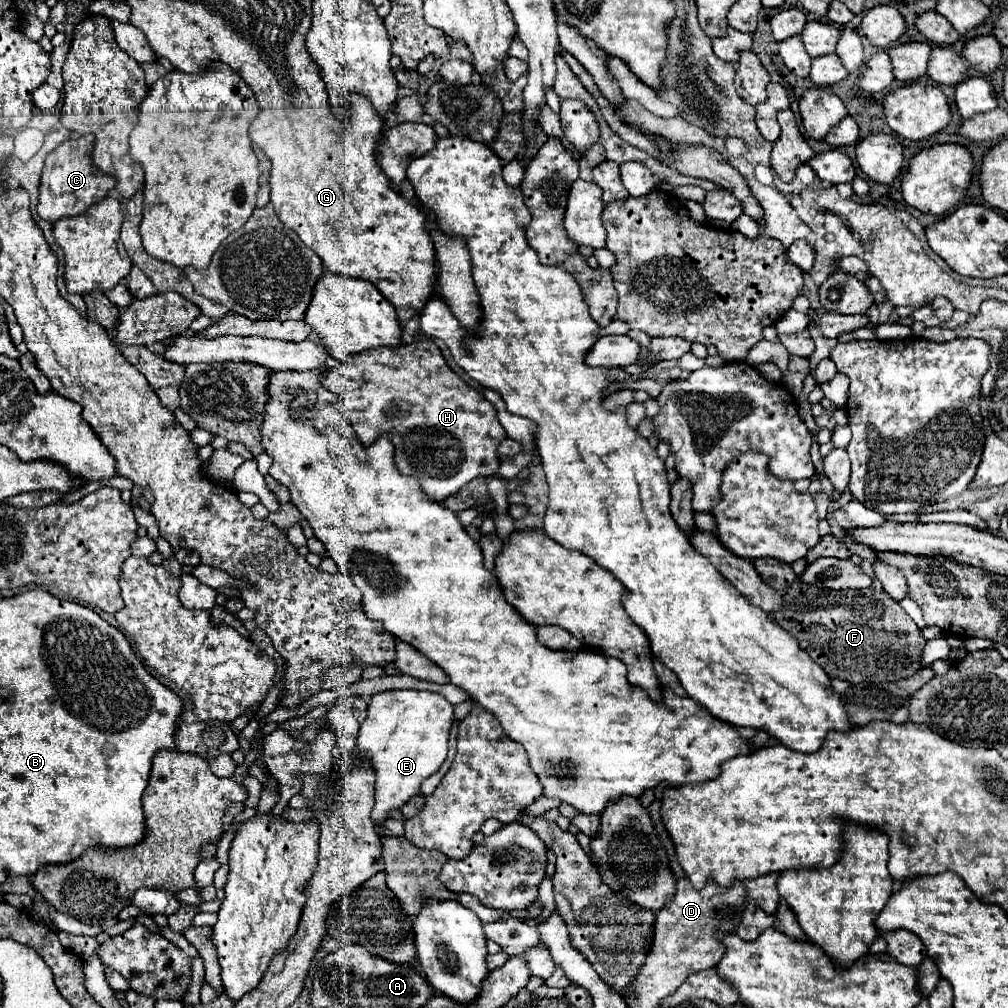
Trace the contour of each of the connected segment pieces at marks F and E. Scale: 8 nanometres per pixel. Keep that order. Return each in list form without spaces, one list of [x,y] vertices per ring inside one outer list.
[[[794,581],[782,595],[782,609],[772,613],[774,621],[800,639],[800,647],[832,679],[850,683],[898,681],[922,669],[922,649],[926,639],[918,625],[906,615],[898,601],[884,589],[820,589]]]
[[[398,689],[372,695],[366,721],[358,733],[358,749],[368,755],[376,771],[374,823],[388,819],[390,809],[400,809],[420,793],[420,783],[436,773],[448,755],[448,737],[454,723],[454,705],[432,691]]]

